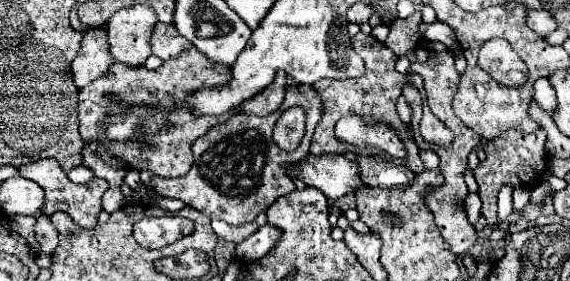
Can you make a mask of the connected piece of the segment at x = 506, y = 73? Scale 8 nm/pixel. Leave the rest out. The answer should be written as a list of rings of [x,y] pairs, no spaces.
[[[493,38],[482,45],[478,64],[503,85],[523,85],[529,77],[527,65],[501,38]]]

